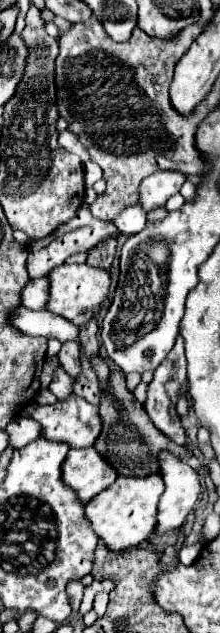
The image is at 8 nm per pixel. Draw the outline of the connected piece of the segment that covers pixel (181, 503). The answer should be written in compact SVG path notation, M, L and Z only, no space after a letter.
M163 451L159 455L159 463L165 481L165 493L159 501L157 525L153 529L153 535L165 535L167 531L179 529L202 490L197 471L177 456Z

